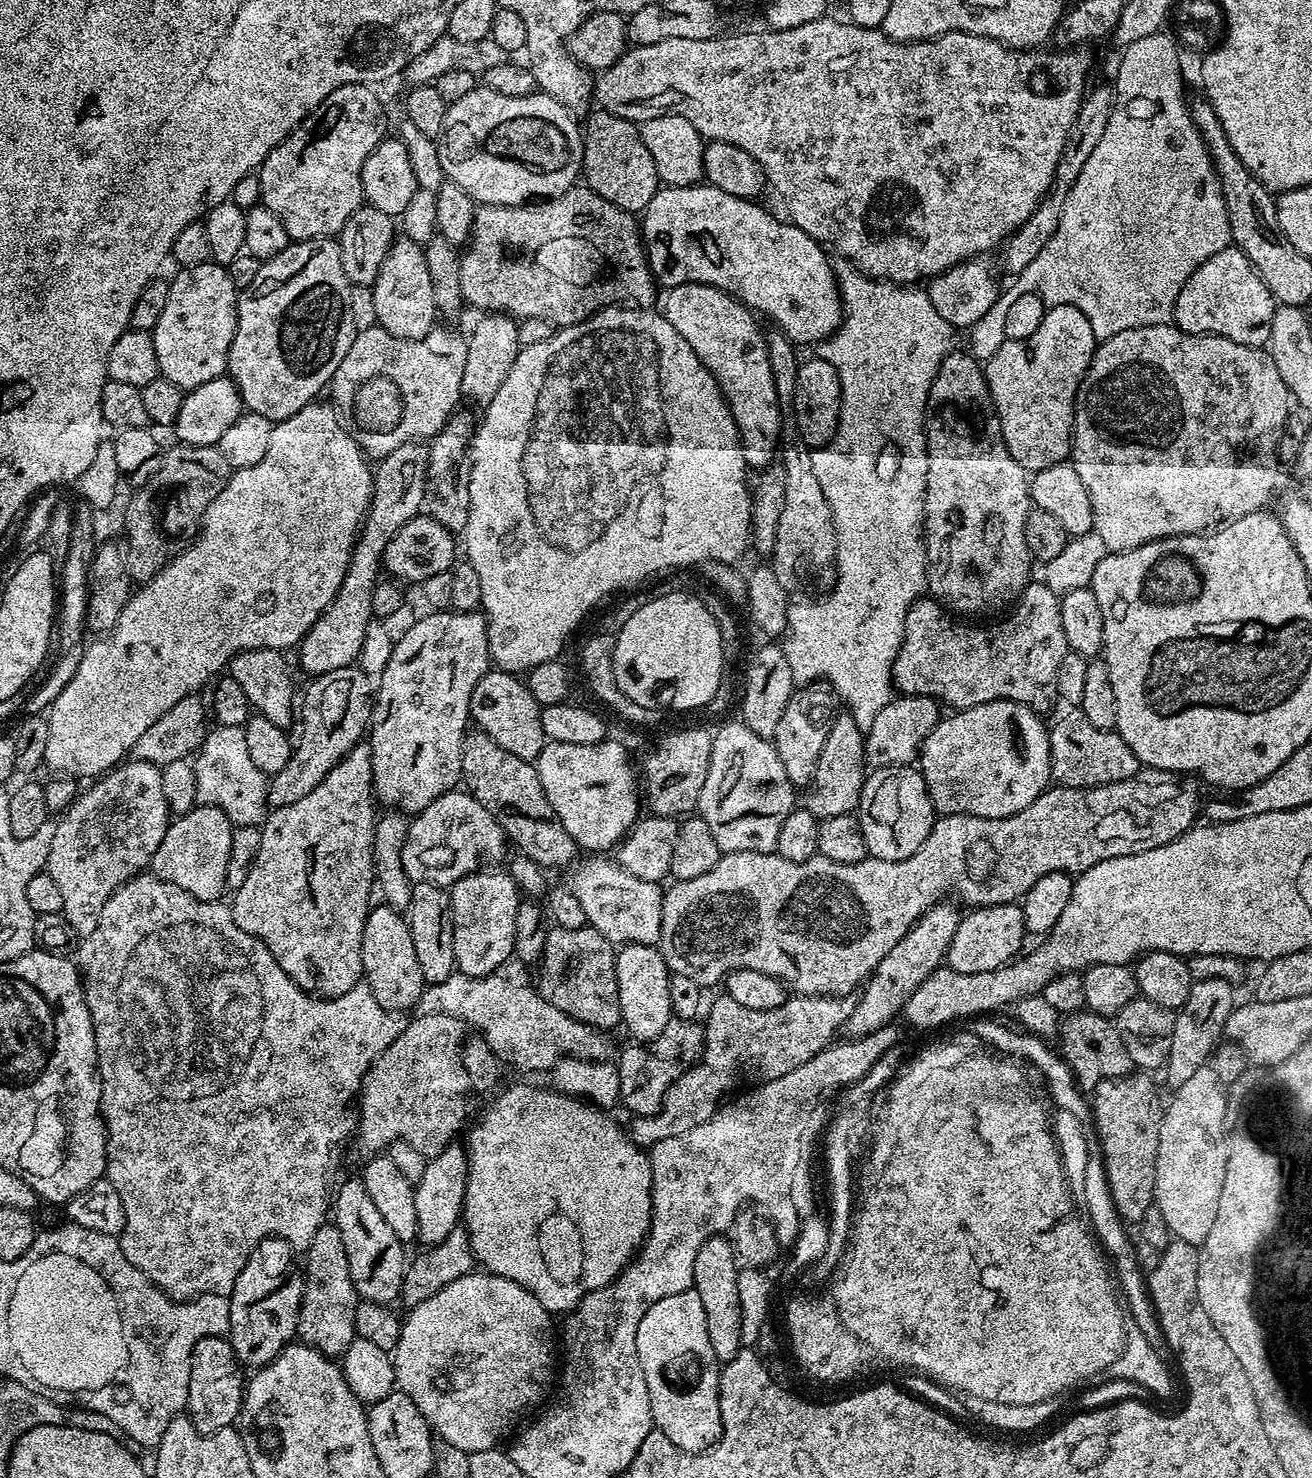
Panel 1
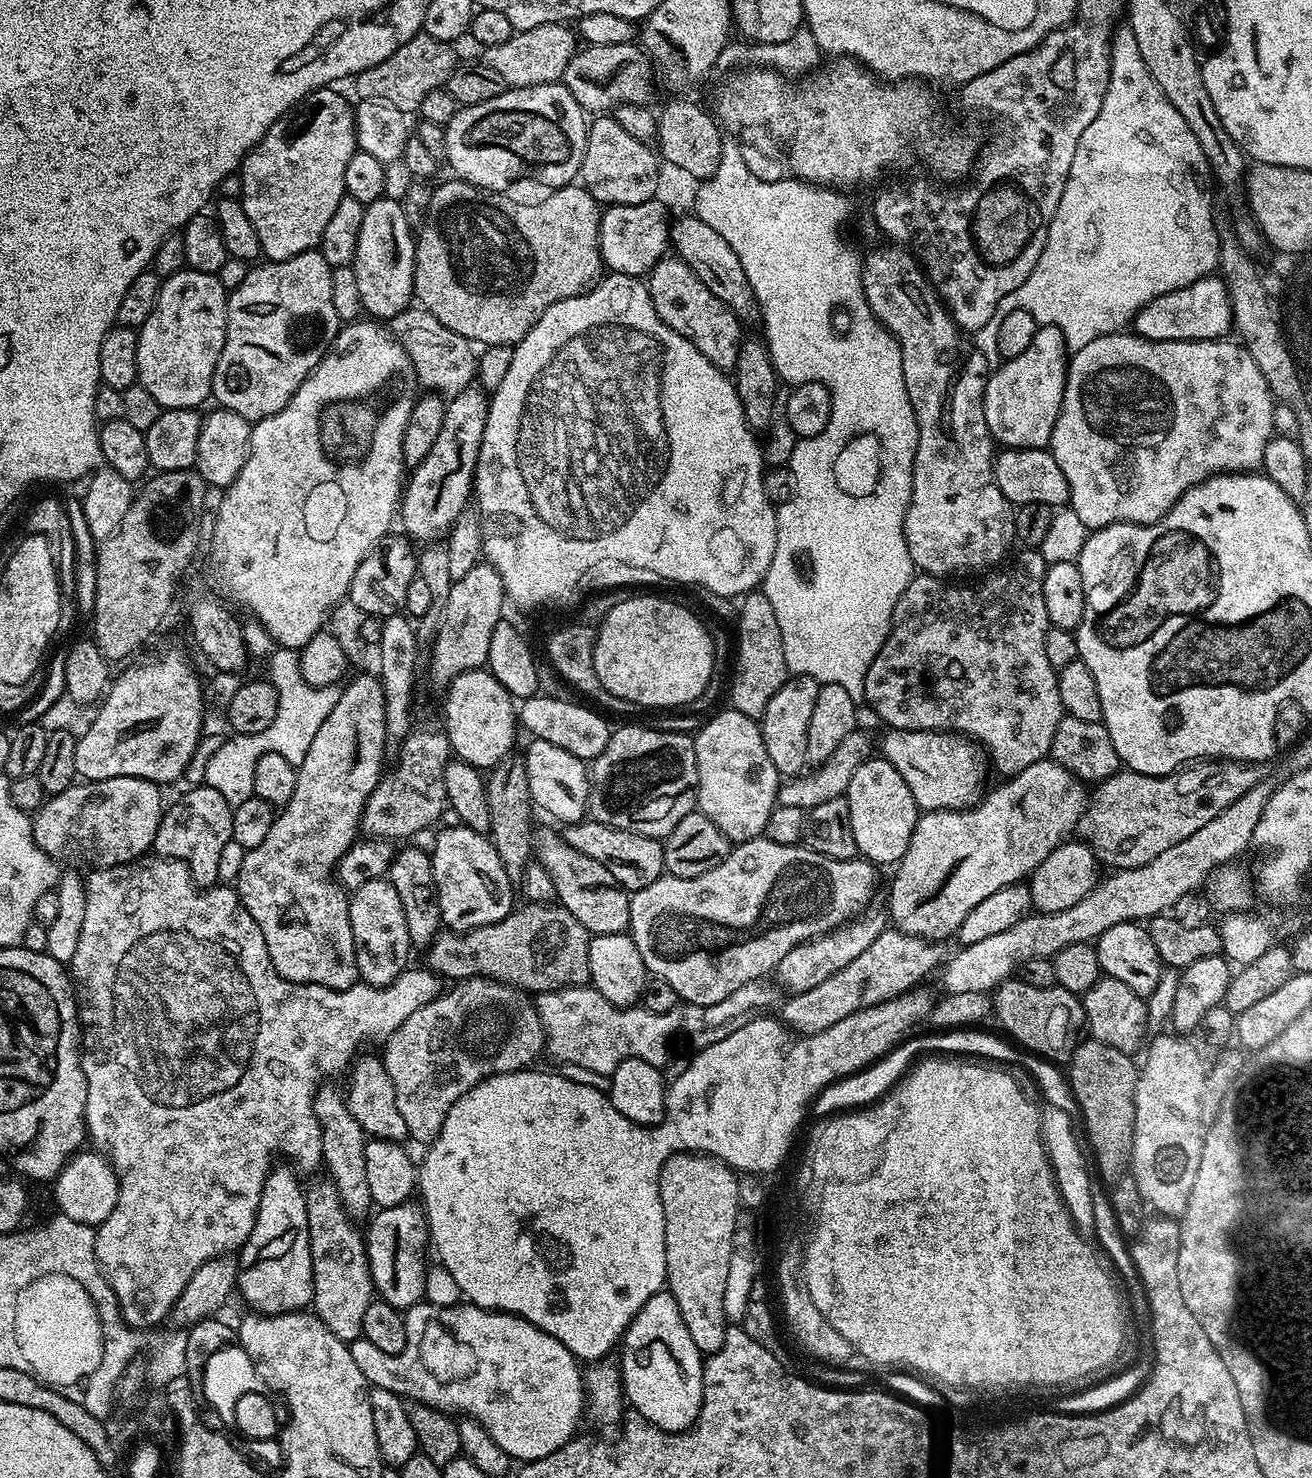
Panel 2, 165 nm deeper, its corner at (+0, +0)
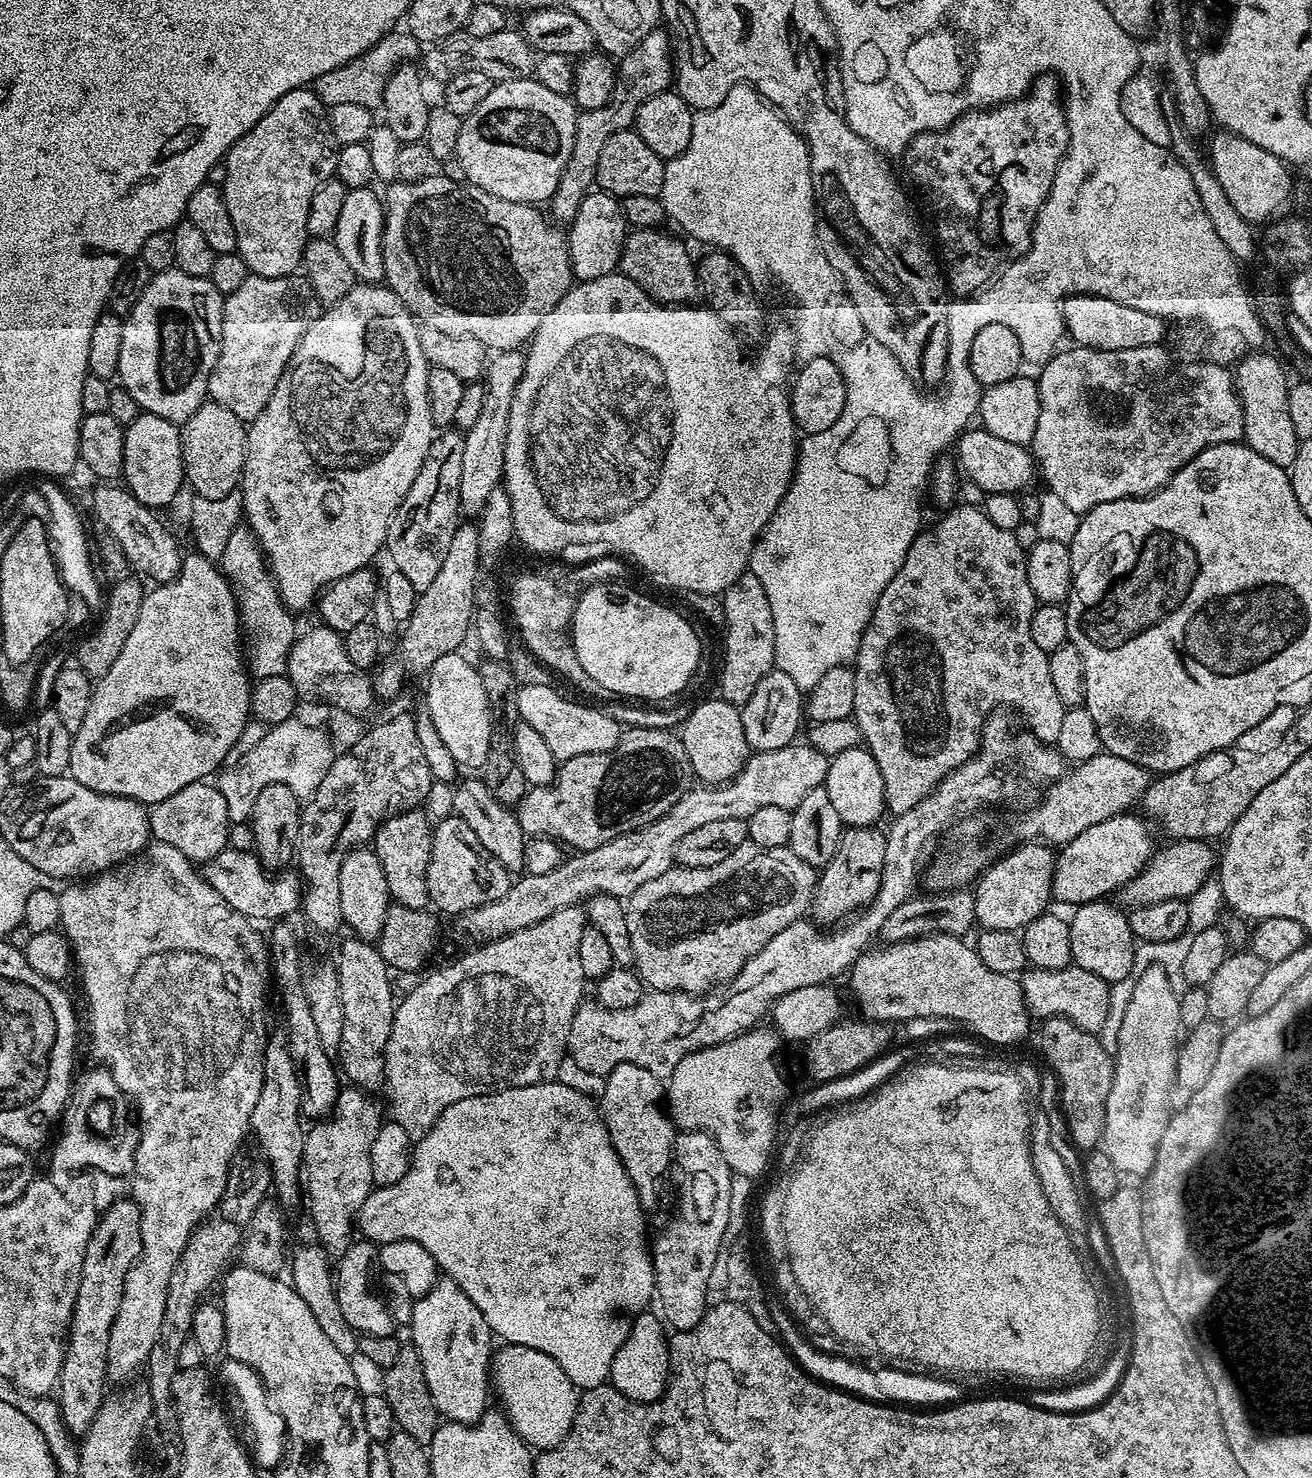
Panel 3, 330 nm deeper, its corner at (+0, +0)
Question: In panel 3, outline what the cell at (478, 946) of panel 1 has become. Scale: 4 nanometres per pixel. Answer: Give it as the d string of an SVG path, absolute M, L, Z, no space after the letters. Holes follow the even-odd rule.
M450 815L433 827L426 886L431 907L437 913L449 912L456 918L478 906L498 902L512 883L513 877L500 865L498 858L478 842L478 834L474 834L460 816Z

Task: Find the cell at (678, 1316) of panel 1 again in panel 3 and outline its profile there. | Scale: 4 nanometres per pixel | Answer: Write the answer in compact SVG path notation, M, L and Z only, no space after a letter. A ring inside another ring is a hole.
M645 1310L639 1313L632 1324L630 1334L626 1334L626 1342L622 1342L618 1354L614 1354L610 1377L612 1387L634 1402L653 1404L654 1401L660 1399L668 1386L670 1375L669 1339L665 1321L655 1311Z

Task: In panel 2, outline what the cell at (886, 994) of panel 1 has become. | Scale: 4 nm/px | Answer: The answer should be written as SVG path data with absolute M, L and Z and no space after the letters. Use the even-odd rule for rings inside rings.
M1051 758L1034 762L1017 776L1000 783L1004 784L998 785L993 792L991 789L971 808L924 812L917 819L910 846L900 863L895 865L896 877L892 880L886 903L887 915L899 932L933 942L947 941L947 936L955 937L962 926L962 918L966 918L966 914L970 914L982 898L994 894L994 890L1002 890L1008 884L1027 881L1035 868L1057 846L1065 843L1067 836L1064 835L1075 829L1090 795L1085 781L1070 775Z

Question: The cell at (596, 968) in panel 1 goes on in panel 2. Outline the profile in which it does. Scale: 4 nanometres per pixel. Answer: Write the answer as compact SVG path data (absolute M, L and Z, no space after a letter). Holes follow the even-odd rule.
M559 903L525 905L490 926L478 926L469 932L441 930L426 949L427 967L445 981L452 980L448 982L482 976L531 994L587 985L592 936L586 926Z

